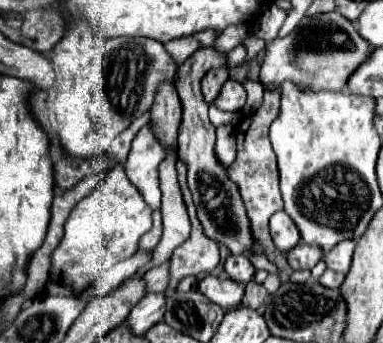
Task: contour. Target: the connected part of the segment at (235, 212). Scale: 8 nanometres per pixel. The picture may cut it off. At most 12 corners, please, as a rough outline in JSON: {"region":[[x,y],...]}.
{"region":[[199,47],[179,69],[177,155],[205,233],[253,247],[237,187],[213,153],[201,77],[227,63]]}

